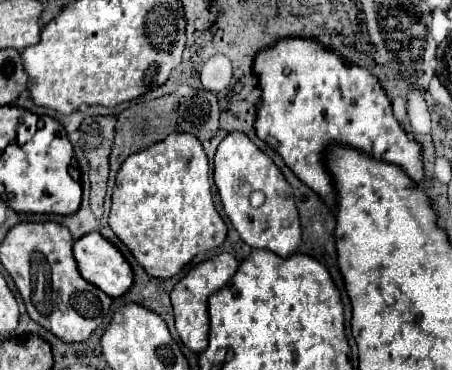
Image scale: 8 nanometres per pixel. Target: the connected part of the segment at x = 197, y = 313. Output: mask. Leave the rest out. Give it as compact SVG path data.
M220 254L212 260L206 260L198 266L194 266L172 290L172 308L174 308L174 320L176 320L176 332L182 340L182 344L192 352L202 352L208 348L208 330L210 330L210 318L208 318L208 298L220 288L224 288L230 278L236 274L238 262L232 254Z

